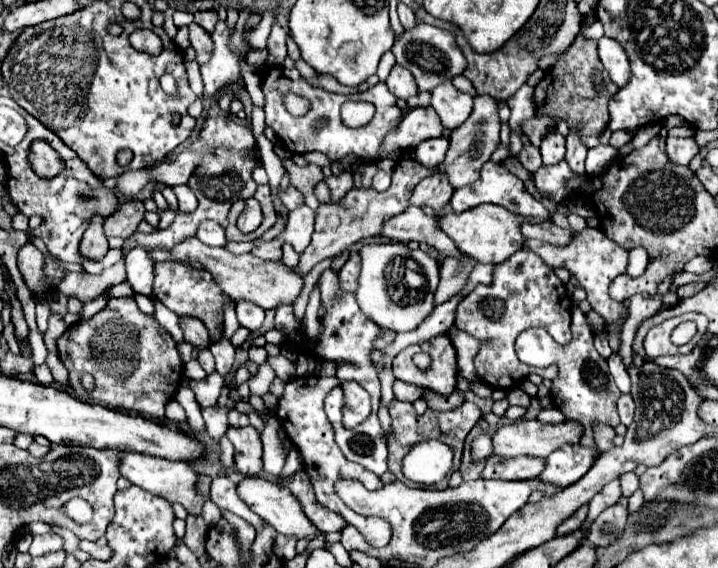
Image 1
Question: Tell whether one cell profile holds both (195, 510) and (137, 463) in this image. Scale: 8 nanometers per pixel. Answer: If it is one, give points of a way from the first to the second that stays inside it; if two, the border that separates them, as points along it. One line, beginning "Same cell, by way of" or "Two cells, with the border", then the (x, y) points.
Same cell, by way of (164, 487)

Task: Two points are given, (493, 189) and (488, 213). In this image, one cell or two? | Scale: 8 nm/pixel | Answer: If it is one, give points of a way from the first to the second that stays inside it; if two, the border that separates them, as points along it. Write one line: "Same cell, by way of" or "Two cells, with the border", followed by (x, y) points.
Two cells, with the border (450, 211), (460, 213), (482, 204), (495, 204), (504, 206), (504, 208), (518, 214), (529, 217), (542, 217), (546, 220)

